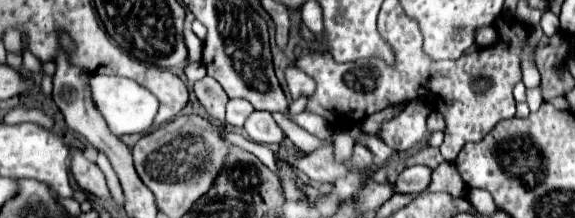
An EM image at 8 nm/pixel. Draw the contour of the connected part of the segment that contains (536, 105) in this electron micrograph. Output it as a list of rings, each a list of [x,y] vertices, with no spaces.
[[[540,86],[536,87],[536,88],[532,88],[532,89],[527,89],[526,101],[529,105],[529,109],[530,109],[530,111],[532,111],[532,113],[536,112],[540,108],[540,106],[543,102],[543,97],[542,97]]]

